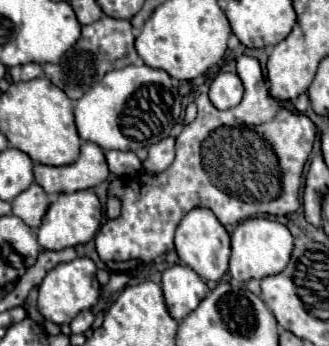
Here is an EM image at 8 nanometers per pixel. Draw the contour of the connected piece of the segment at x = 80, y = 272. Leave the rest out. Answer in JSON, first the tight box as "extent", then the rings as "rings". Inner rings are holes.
{"extent":[36,258,100,324],"rings":[[[74,258],[72,262],[58,264],[46,274],[46,278],[38,288],[36,306],[46,320],[56,324],[70,324],[78,312],[92,308],[98,302],[98,296],[100,296],[100,284],[96,280],[94,262],[90,258]]]}

